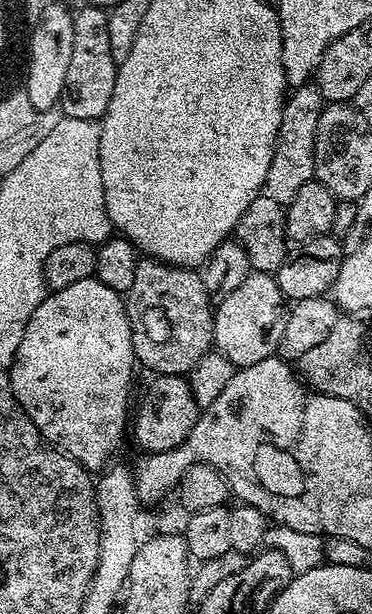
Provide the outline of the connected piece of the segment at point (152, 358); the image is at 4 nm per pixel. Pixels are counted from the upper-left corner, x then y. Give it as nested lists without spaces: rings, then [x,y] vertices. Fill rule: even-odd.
[[[140,259],[133,286],[125,293],[129,330],[136,361],[151,374],[190,374],[197,362],[212,351],[215,342],[215,313],[202,275],[195,268]]]

